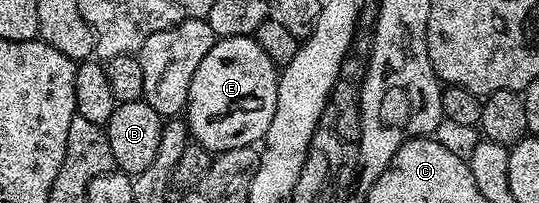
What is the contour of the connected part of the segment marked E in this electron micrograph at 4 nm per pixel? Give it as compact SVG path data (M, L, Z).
M225 36L216 39L209 54L201 58L201 66L197 66L193 74L193 82L189 82L185 119L190 139L212 154L258 145L266 137L277 110L279 74L280 69L273 58L269 58L254 36Z

